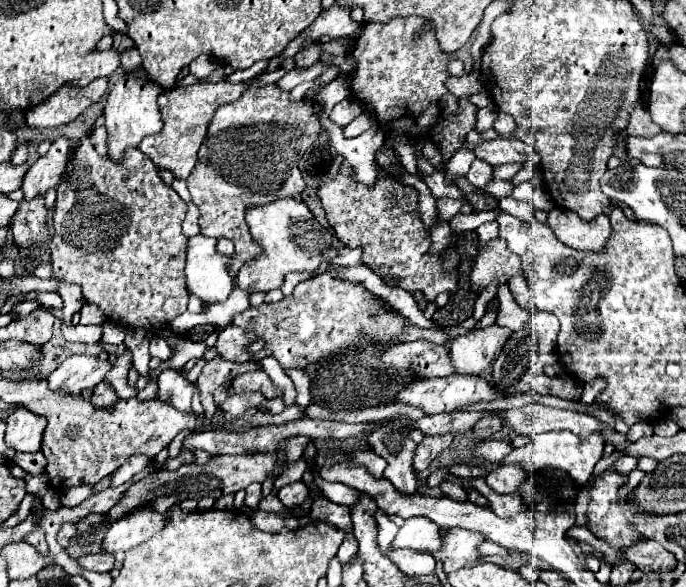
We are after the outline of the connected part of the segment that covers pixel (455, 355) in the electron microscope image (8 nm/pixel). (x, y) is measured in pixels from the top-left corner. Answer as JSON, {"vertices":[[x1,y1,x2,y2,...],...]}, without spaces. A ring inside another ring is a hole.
{"vertices":[[497,324,473,330,471,334,459,336,451,344,451,364,457,374,481,374,491,366,497,352,503,348,511,330,499,328]]}

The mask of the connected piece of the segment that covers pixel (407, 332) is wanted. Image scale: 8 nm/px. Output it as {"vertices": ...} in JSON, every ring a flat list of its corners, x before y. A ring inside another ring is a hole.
{"vertices":[[331,264,323,274,299,282,291,296,285,296,277,304,261,304,259,308,249,308,243,314,235,316,233,324,245,328,247,332,253,332,257,340,263,340,263,348,269,350,271,356,275,356,285,370,305,370,309,364,341,352,343,348,385,348,397,342,413,340,427,340,441,346,449,340,449,328,445,326,407,326,407,318,393,310,387,300,375,296,359,282,337,278,335,272,339,268,341,266]]}

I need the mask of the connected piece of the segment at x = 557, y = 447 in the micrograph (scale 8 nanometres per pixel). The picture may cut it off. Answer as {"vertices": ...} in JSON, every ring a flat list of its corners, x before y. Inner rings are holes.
{"vertices":[[557,430,557,432,547,432,547,434,537,434,533,436,533,440,523,446,523,448,515,448,511,454,507,454,503,458,503,464,517,464,523,466,529,474,537,472,543,466,553,466,557,470,563,470,567,474,571,474,571,478,577,484,585,484,593,472,593,466,599,462,601,454,603,454,603,446,601,444,601,436,599,432,593,432,593,436,589,438,579,438,575,434,571,434,569,430]]}

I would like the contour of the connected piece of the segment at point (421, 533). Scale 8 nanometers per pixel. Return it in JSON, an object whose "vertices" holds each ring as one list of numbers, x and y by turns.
{"vertices":[[415,516,405,520,399,534,395,536,393,548,413,548,435,554,441,550,441,544,441,530,435,526,435,522,427,520,425,516]]}

